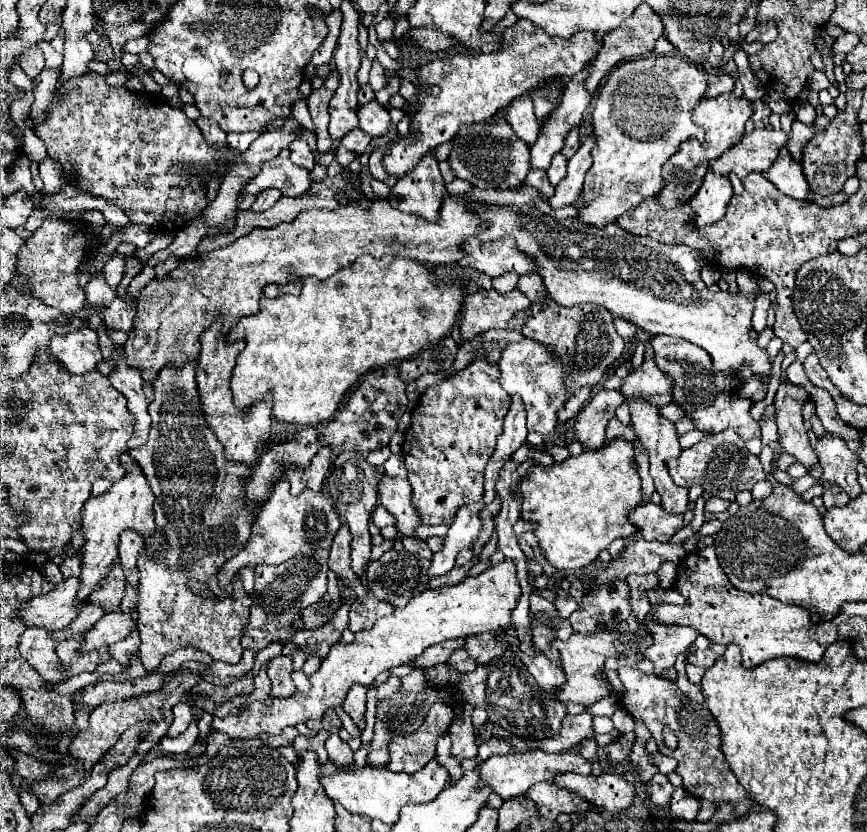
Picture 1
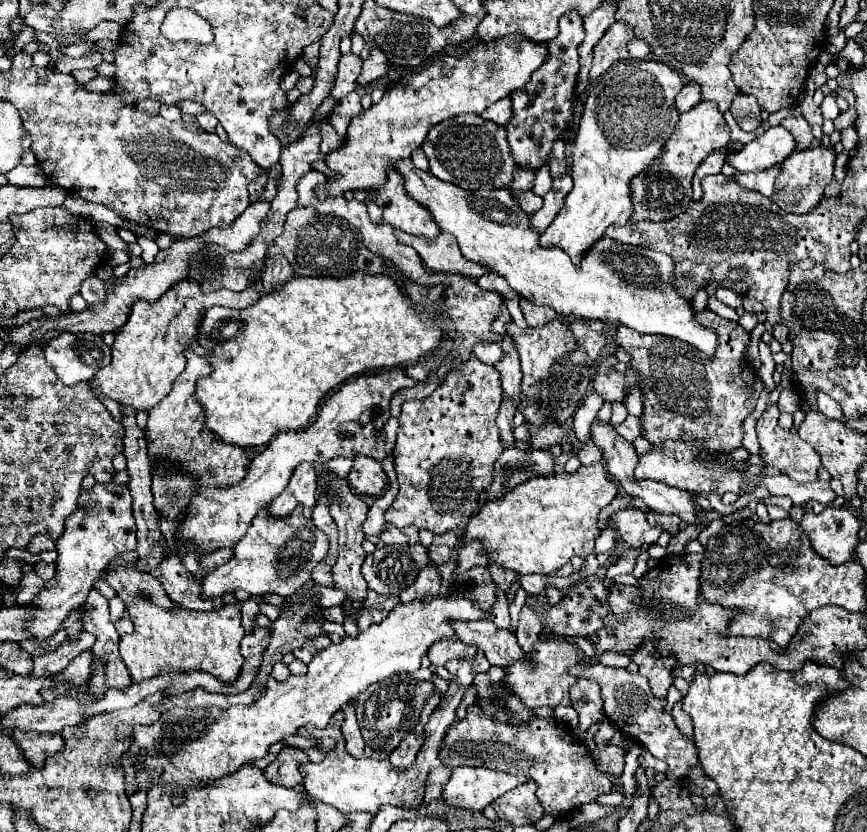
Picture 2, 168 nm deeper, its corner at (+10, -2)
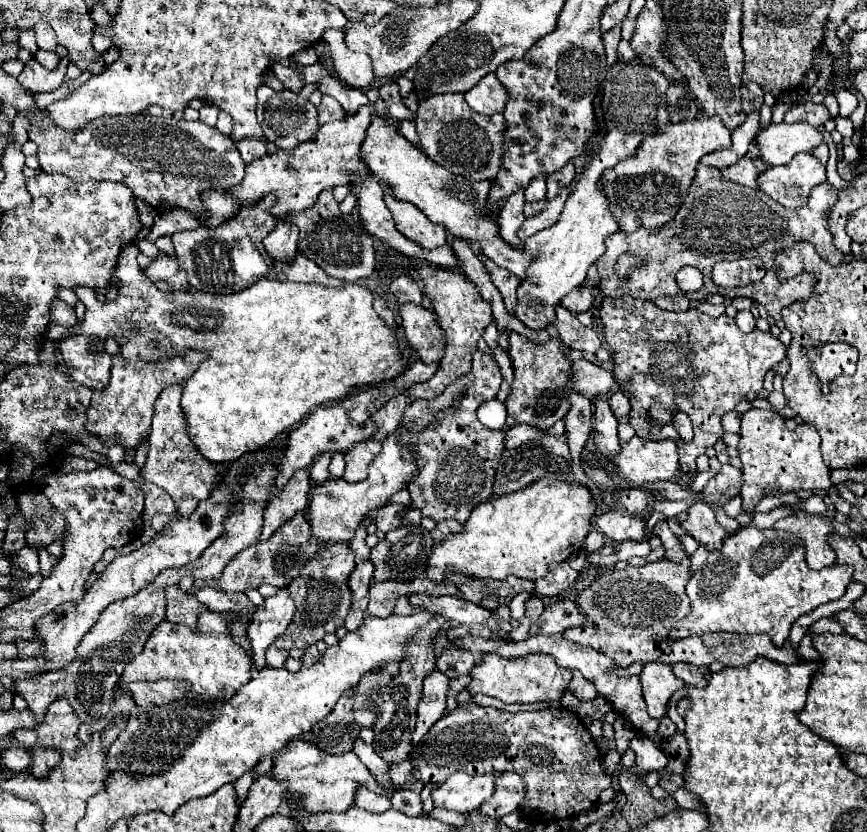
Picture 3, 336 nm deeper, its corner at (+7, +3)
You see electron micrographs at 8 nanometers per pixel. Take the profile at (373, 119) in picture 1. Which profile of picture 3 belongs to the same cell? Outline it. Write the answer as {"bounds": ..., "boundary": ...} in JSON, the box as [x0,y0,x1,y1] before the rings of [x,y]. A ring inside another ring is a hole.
{"bounds":[318,96,344,124],"boundary":[[[322,96],[322,104],[318,106],[318,122],[320,124],[328,124],[332,120],[344,120],[344,108],[340,106],[340,102],[336,102],[336,98],[332,96]]]}

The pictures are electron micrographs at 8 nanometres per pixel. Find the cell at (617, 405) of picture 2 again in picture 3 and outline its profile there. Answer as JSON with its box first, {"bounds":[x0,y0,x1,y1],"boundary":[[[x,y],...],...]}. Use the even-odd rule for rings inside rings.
{"bounds":[608,392,630,418],"boundary":[[[614,392],[608,402],[610,402],[612,412],[616,414],[616,418],[628,416],[628,412],[630,412],[630,402],[628,402],[628,398],[626,398],[622,392]]]}

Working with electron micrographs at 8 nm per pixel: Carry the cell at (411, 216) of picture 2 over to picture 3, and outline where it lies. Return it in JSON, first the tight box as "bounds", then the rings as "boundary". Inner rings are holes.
{"bounds":[384,186,446,250],"boundary":[[[384,186],[384,200],[386,206],[392,212],[392,218],[396,222],[396,228],[410,240],[414,240],[416,244],[432,250],[438,248],[446,242],[446,230],[444,226],[438,226],[434,222],[428,222],[426,214],[420,214],[420,210],[416,210],[416,206],[408,206],[406,202],[398,202],[398,198],[392,198],[392,190],[388,190]]]}

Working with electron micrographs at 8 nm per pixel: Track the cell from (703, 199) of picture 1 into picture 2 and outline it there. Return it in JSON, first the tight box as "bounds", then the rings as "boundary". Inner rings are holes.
{"bounds":[693,151,727,201],"boundary":[[[719,151],[719,153],[711,153],[695,171],[695,177],[693,177],[693,201],[701,199],[703,195],[703,189],[701,189],[701,179],[705,175],[713,175],[713,173],[721,173],[721,167],[725,165],[725,157],[727,157],[727,151]]]}

